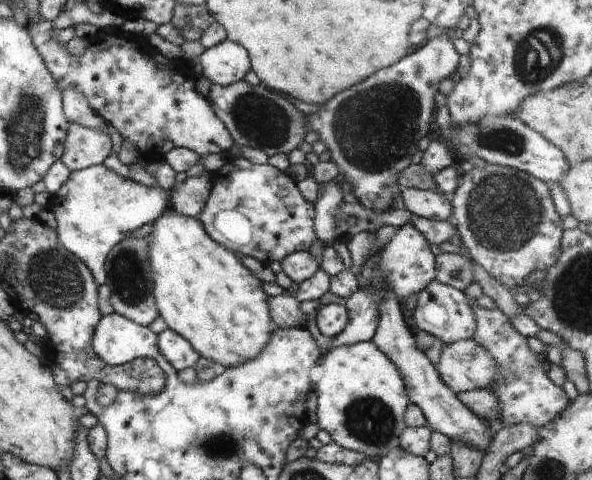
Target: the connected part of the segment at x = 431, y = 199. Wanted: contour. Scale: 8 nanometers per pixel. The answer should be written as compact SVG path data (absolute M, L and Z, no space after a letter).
M406 187L401 190L401 195L405 209L414 216L437 221L451 219L451 199L438 190Z

